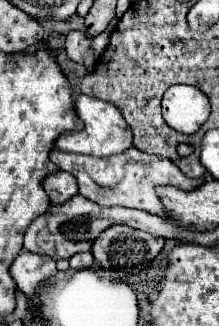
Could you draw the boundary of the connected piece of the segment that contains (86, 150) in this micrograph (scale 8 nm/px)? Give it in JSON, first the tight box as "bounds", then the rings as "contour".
{"bounds":[56,93,132,157],"contour":[[[80,93],[74,101],[74,107],[76,107],[76,113],[78,117],[82,119],[84,123],[84,129],[78,131],[78,133],[66,133],[66,135],[60,135],[56,139],[56,149],[60,151],[70,151],[70,153],[84,153],[84,155],[96,155],[96,157],[110,157],[110,155],[116,155],[116,153],[122,153],[126,151],[130,145],[132,145],[132,131],[130,127],[126,125],[122,113],[106,103],[106,101],[100,101],[96,97],[88,97],[84,93]]]}

